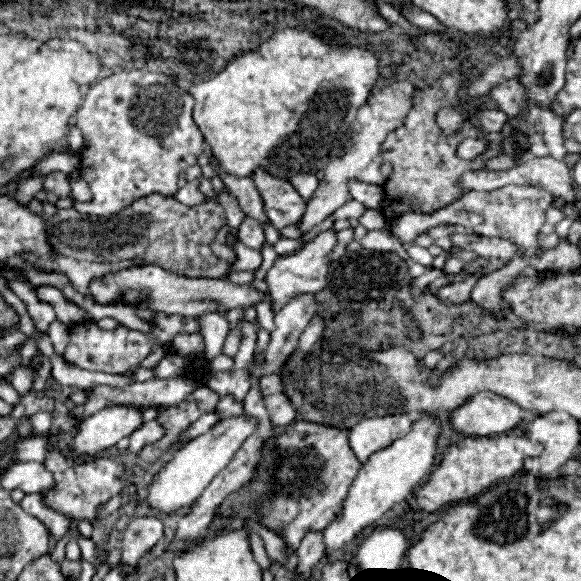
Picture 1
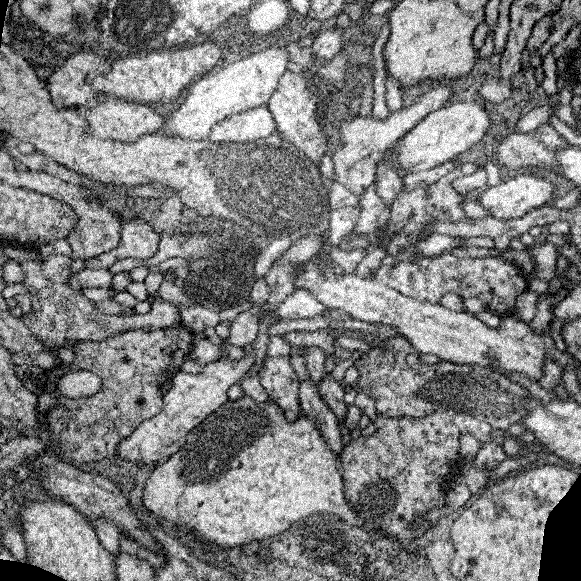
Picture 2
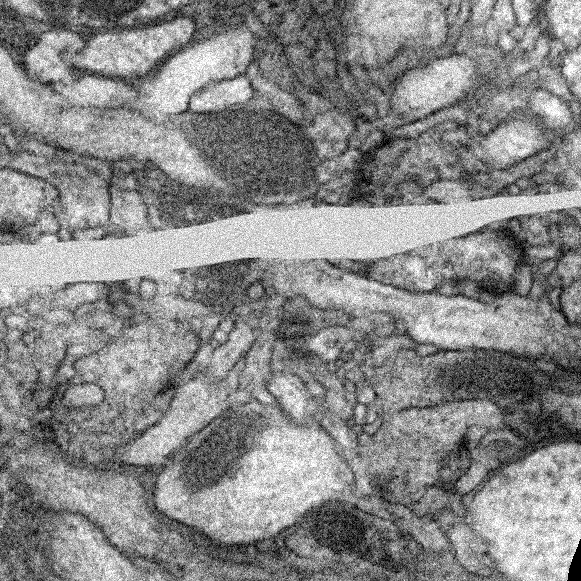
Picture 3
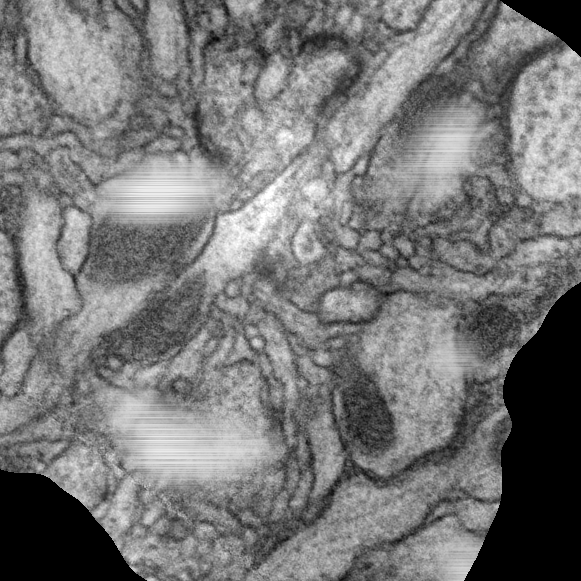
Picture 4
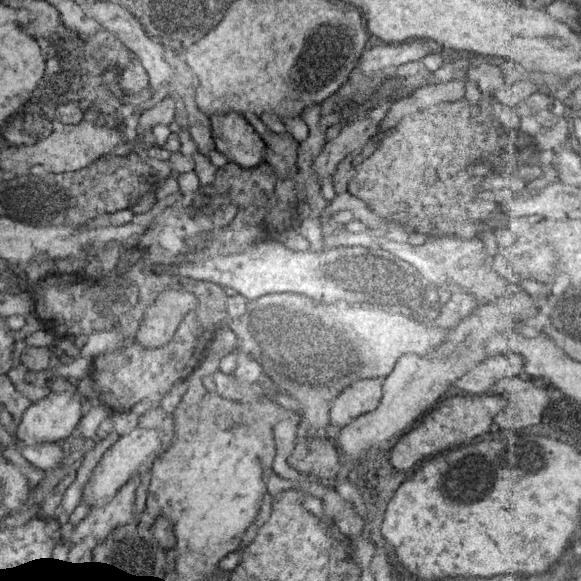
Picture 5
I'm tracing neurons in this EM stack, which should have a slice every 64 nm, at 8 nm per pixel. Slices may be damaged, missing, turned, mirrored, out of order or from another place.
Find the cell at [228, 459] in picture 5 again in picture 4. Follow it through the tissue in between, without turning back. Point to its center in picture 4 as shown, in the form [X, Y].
[89, 63]

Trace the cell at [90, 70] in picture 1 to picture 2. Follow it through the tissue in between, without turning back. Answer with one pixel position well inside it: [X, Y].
[438, 553]

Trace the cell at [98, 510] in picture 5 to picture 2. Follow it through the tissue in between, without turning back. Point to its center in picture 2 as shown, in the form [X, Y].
[544, 25]

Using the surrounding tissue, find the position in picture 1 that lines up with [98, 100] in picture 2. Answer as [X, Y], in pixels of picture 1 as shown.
[524, 428]

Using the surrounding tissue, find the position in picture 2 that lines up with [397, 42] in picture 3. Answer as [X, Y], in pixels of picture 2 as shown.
[422, 84]

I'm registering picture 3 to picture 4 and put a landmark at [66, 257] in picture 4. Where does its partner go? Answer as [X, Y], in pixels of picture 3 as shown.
[202, 94]

